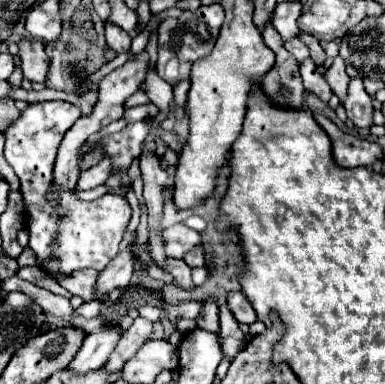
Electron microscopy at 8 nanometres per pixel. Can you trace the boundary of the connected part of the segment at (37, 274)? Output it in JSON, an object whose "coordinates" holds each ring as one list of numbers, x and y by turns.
{"coordinates":[[20,267,18,269,18,273,16,273,20,279,24,279,24,281,30,281,30,283,34,283,34,285,38,285,38,287,42,287,42,289,48,289,48,291,52,291,52,293,56,293,56,295,70,295,70,293,66,293,66,289,62,289,62,285,58,285,54,279,50,279,42,269,38,269,38,267]]}

